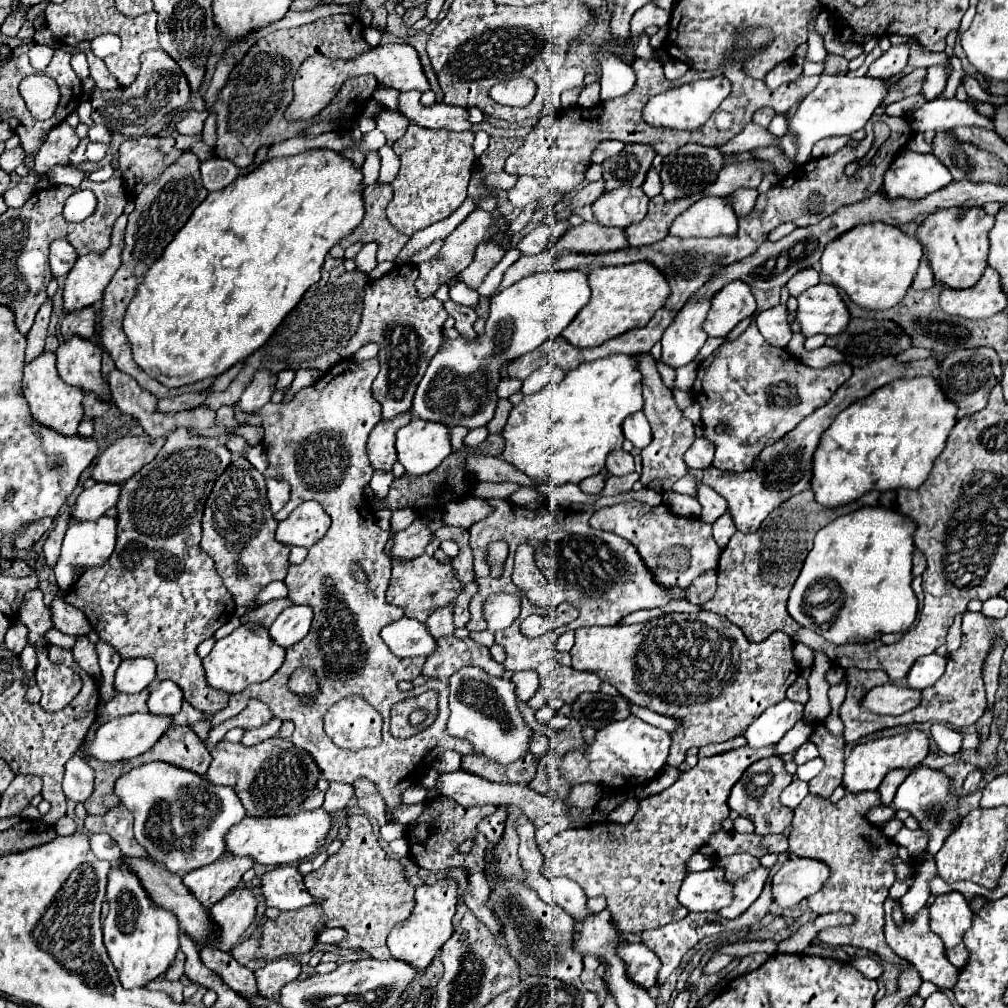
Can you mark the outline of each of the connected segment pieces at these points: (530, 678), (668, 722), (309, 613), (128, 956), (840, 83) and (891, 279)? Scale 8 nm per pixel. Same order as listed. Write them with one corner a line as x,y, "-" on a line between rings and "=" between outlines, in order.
515,672
513,674
513,684
519,700
529,700
533,692
537,690
537,674
535,672
=
631,704
630,710
633,715
639,717
643,721
655,727
661,728
669,733
673,733
675,730
677,730
677,728
679,728
679,724
677,724
673,718
659,715
647,708
642,708
=
289,606
285,608
277,620
269,626
269,636
283,648
293,646
295,642
307,636
313,622
313,610
309,606
=
91,834
89,836
91,842
91,850
97,858
101,860
109,860
111,872
109,872
109,884
107,884
107,900
109,900
109,916
103,922
103,938
105,938
105,946
109,952
109,958
113,962
113,966
119,972
119,980
123,984
123,988
131,990
131,988
139,988
139,986
147,986
151,980
155,980
157,976
165,974
167,968
173,964
175,954
179,950
179,924
173,912
153,904
153,900
147,896
147,892
143,890
143,886
139,884
137,876
131,874
129,870
121,868
121,850
117,848
117,844
111,840
111,836
107,834
=
821,74
817,88
807,94
807,98
799,104
793,118
787,122
787,134
793,136
797,144
795,164
805,164
811,158
811,148
815,142
829,138
829,136
851,136
853,132
861,130
867,120
873,116
875,108
881,104
883,96
887,94
889,86
885,80
877,78
849,78
845,74
827,76
=
863,224
827,244
821,256
821,276
841,288
857,306
873,312
889,310
903,300
921,256
921,244
899,228
889,224

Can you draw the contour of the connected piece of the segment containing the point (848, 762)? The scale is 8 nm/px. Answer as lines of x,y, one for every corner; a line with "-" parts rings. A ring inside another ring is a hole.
909,730
891,738
879,738
879,740
869,740
865,744
859,744
851,750
851,754
845,758
845,772
843,772
843,788
847,792
867,792
867,790
877,790
881,780
885,778
887,772
895,768
907,768
913,770
917,764
925,760
929,754
929,736
923,734
921,730

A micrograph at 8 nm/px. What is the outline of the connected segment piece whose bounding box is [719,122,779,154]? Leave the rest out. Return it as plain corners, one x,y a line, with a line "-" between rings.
751,122
741,134
737,134
733,140
719,146
719,150
723,154
737,154
737,152
747,152
753,148
759,148
759,146
775,146
777,142
779,140
775,136
771,136
765,128

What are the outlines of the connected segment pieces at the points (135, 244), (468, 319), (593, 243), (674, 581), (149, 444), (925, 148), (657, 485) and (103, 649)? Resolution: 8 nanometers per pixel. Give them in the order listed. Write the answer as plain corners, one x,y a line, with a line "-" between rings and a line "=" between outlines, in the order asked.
185,152
179,156
179,160
175,162
175,166
171,164
169,168
165,168
163,176
159,176
157,180
149,182
149,186
145,186
141,190
141,194
135,198
135,210
129,214
129,224
127,224
127,232
125,232
125,248
123,248
123,262
119,266
119,270
115,272
111,284
105,290
103,296
103,306
101,306
101,344
105,346
105,350
111,354
111,358
115,360
117,370
127,372
129,376
133,376
141,388
153,392
157,398
175,398
183,392
195,392
201,388
209,388
213,384
211,378
201,380
193,386
185,386
185,388
177,388
177,390
167,390
163,384
159,384
157,380
153,380
151,376
147,376
131,358
131,348
129,348
129,340
121,330
121,320
125,316
127,304
129,300
135,296
137,286
143,280
143,274
147,272
149,266
153,266
153,262
163,254
165,246
173,240
173,236
177,234
177,230
189,220
189,216
193,214
193,210
207,198
207,190
199,178
199,160
197,156
=
453,300
443,302
443,308
445,308
445,312
447,312
449,316
455,318
455,328
457,328
463,336
467,336
467,338
477,336
477,332
473,330
473,322
475,322
475,318
477,318
477,314
475,314
473,308
455,304
=
583,222
579,226
567,228
567,232
557,240
553,240
549,248
557,252
567,250
567,252
605,254
627,248
627,240
621,228
607,228
597,222
=
631,500
597,510
589,524
597,530
613,532
637,546
637,554
645,560
649,572
653,572
653,580
657,580
663,588
687,588
699,574
715,570
721,556
721,548
715,544
711,534
711,524
699,518
681,518
665,504
647,506
643,502
=
125,436
105,448
105,452
97,458
95,468
91,470
91,478
95,482
123,484
145,464
149,464
163,444
165,438
=
921,132
915,133
908,143
908,148
919,153
931,153
932,145
926,143
924,135
=
635,354
633,356
637,370
643,376
643,414
647,416
653,432
653,440
649,446
641,450
641,460
643,460
643,470
641,470
641,482
645,488
653,488
657,492
667,492
671,486
687,474
687,466
683,462
683,454
687,448
693,444
695,434
693,434
693,424
681,414
677,408
671,390
663,386
661,376
657,372
657,360
651,354
=
97,642
95,644
97,648
97,656
99,656
99,666
101,666
101,678
103,678
103,684
99,688
99,694
101,696
113,696
111,690
113,690
113,674
117,670
117,666
121,664
121,656
105,642

